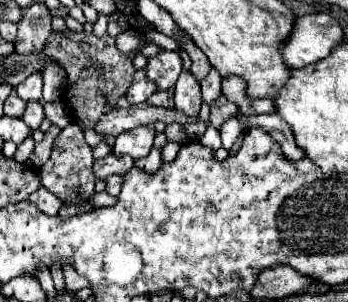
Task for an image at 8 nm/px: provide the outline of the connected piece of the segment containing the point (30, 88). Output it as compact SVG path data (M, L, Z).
M32 73L30 77L26 77L18 87L16 87L18 97L22 97L24 101L40 101L42 99L42 75L40 73Z

